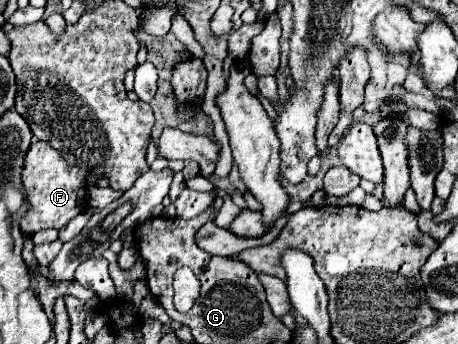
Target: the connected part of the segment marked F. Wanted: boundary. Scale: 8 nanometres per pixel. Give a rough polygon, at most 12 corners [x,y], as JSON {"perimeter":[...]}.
{"perimeter":[[48,142],[24,164],[24,234],[60,230],[88,208],[86,172]]}

